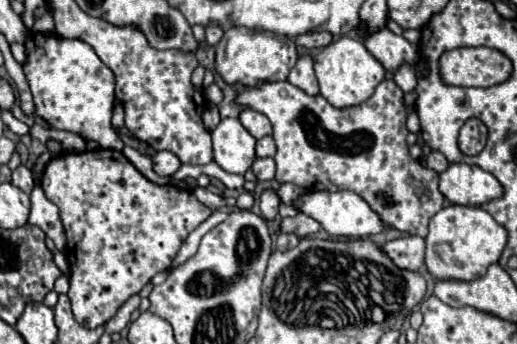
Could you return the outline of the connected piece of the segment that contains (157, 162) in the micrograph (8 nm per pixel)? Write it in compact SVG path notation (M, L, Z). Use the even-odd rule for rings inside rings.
M158 151L154 157L152 157L152 165L154 165L154 171L160 175L160 177L172 177L178 169L180 169L180 161L174 153L170 151Z

